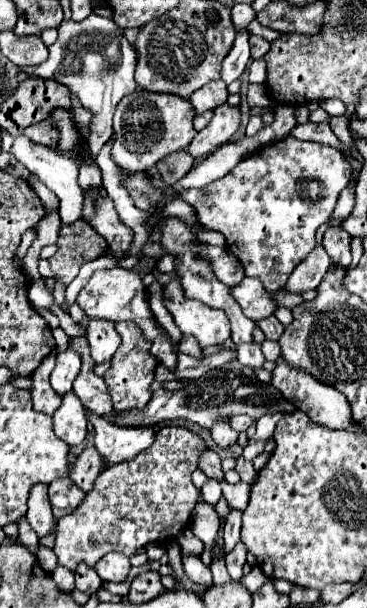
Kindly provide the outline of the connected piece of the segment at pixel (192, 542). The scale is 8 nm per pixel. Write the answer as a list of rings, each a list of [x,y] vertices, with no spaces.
[[[185,527],[183,531],[181,531],[182,535],[179,535],[177,538],[177,542],[181,547],[181,555],[185,557],[185,555],[200,555],[203,552],[203,543],[193,535],[191,529],[189,527]]]

